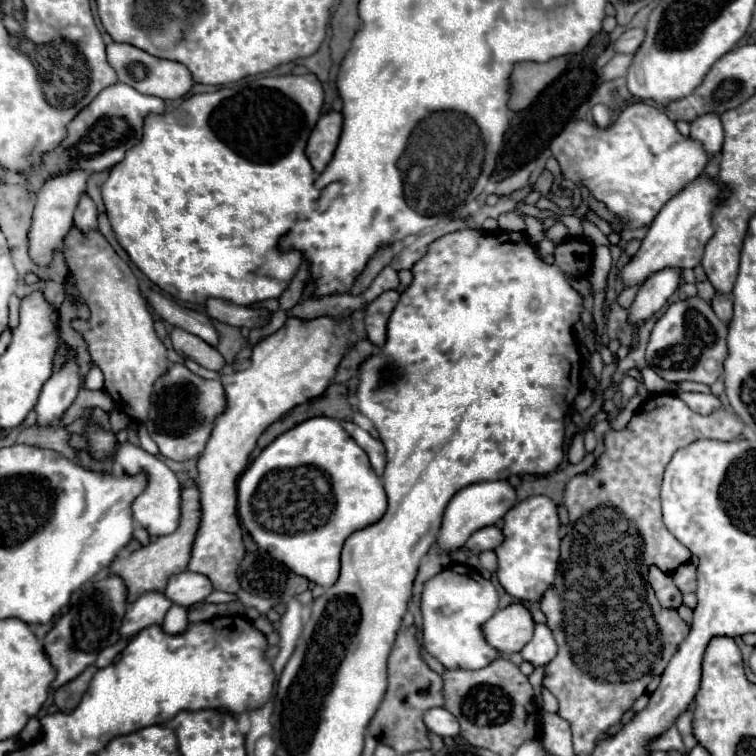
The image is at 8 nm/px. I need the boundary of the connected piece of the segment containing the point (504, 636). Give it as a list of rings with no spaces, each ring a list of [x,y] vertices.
[[[511,603],[499,609],[485,625],[485,639],[501,653],[521,651],[527,641],[531,641],[535,621],[531,611],[523,603]]]

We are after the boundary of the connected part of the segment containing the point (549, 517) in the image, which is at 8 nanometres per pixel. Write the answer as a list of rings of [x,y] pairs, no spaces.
[[[543,495],[529,497],[517,503],[505,517],[503,517],[503,533],[505,541],[495,549],[499,567],[497,577],[499,583],[505,587],[509,595],[517,601],[537,601],[553,585],[553,577],[559,565],[559,517],[557,505]]]

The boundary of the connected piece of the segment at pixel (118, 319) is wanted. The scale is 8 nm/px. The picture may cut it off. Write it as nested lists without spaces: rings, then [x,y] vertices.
[[[73,225],[59,251],[65,257],[75,287],[91,309],[87,321],[73,321],[71,327],[83,335],[93,363],[101,367],[105,391],[111,395],[115,409],[143,423],[149,413],[149,389],[153,389],[153,381],[165,373],[169,361],[165,345],[155,335],[153,317],[139,291],[137,277],[97,229],[83,233]]]

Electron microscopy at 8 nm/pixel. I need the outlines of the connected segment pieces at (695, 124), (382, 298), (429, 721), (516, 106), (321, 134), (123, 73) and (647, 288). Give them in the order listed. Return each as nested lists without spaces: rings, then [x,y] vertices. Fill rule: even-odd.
[[[705,113],[691,121],[691,137],[701,141],[709,157],[721,151],[723,145],[723,127],[717,113]]]
[[[385,291],[367,307],[365,327],[367,327],[369,341],[377,347],[383,347],[387,341],[387,321],[389,321],[393,307],[397,305],[397,301],[399,301],[397,291]]]
[[[443,707],[429,709],[425,713],[425,725],[429,727],[429,731],[437,733],[439,737],[457,737],[459,735],[459,721],[457,721],[457,717],[453,717]]]
[[[555,57],[547,63],[517,63],[511,75],[509,107],[513,111],[527,109],[533,99],[565,71],[567,63],[569,57]]]
[[[329,111],[317,121],[307,145],[307,157],[317,173],[321,173],[325,165],[331,161],[341,129],[343,129],[343,115],[339,111]]]
[[[127,43],[107,45],[107,59],[113,65],[113,69],[117,71],[121,83],[131,85],[145,95],[153,95],[153,97],[161,97],[161,99],[181,99],[191,91],[191,87],[195,83],[191,71],[183,63],[153,57],[153,55],[141,51],[133,45],[127,45]]]
[[[667,267],[653,273],[641,285],[633,305],[629,307],[629,325],[645,323],[653,313],[657,313],[673,295],[673,291],[679,287],[679,281],[681,281],[681,269],[675,267]]]

